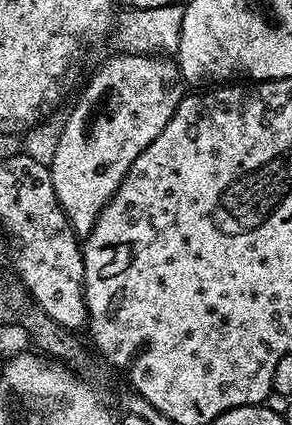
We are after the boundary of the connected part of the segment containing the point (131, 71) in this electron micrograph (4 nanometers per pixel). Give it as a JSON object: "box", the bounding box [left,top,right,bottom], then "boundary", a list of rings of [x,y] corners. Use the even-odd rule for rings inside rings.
{"box":[49,52,185,236],"boundary":[[[138,52],[123,53],[127,54],[119,54],[116,58],[107,58],[96,68],[95,75],[88,80],[87,87],[83,90],[83,95],[76,100],[75,107],[71,110],[71,115],[68,118],[64,117],[62,119],[63,131],[60,134],[60,139],[50,151],[51,158],[49,157],[49,165],[51,167],[51,175],[53,176],[53,192],[57,192],[57,200],[61,204],[68,222],[75,234],[79,236],[85,236],[91,231],[93,224],[97,222],[97,216],[105,208],[105,204],[109,204],[109,200],[115,195],[117,188],[121,184],[121,180],[125,180],[125,176],[129,172],[133,160],[137,160],[137,156],[141,156],[141,152],[145,152],[145,148],[149,148],[149,144],[153,144],[153,140],[157,140],[157,136],[161,136],[161,128],[165,128],[165,124],[169,124],[171,113],[177,108],[179,101],[185,97],[185,90],[181,85],[181,79],[179,77],[178,65],[170,57],[140,54]]]}

